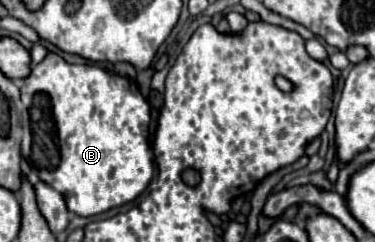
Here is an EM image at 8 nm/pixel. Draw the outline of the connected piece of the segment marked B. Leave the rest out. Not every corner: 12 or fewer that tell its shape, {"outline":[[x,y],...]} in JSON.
{"outline":[[57,53],[23,79],[31,171],[93,217],[153,177],[133,81]]}

